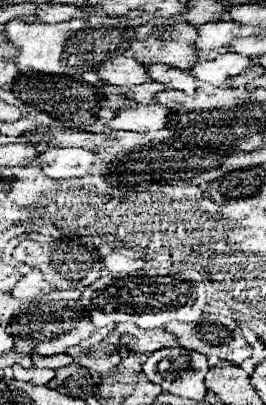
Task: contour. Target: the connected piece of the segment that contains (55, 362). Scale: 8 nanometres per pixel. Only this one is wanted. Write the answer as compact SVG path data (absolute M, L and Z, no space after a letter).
M67 353L54 354L54 356L40 356L40 354L32 354L32 360L34 360L34 366L36 368L62 368L62 366L68 366L74 362L72 356L68 356Z

